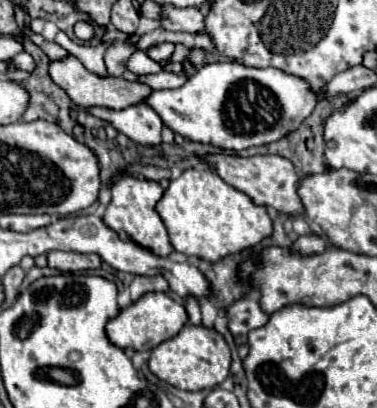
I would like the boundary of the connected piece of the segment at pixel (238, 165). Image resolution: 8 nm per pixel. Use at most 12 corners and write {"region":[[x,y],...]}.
{"region":[[206,154],[256,204],[302,212],[300,178],[282,156]]}

